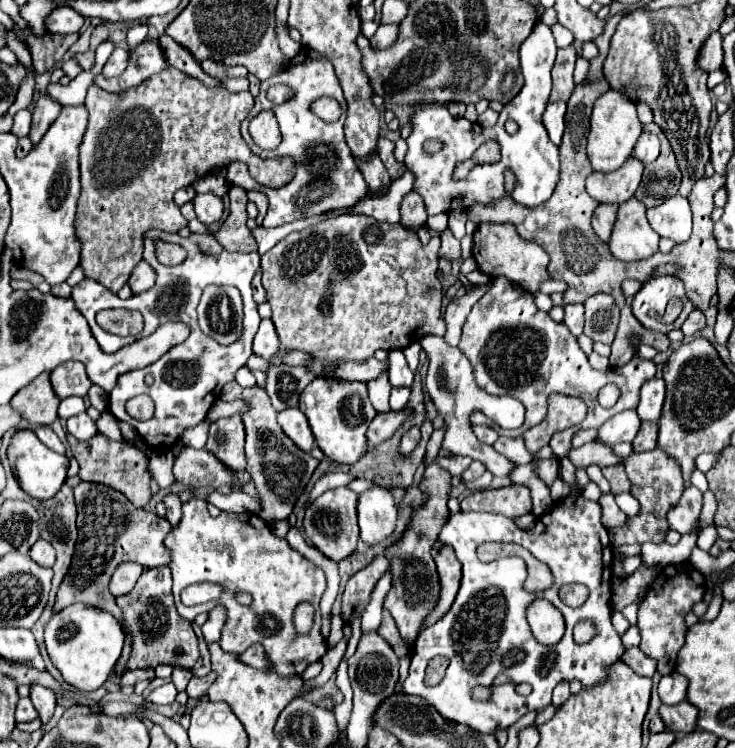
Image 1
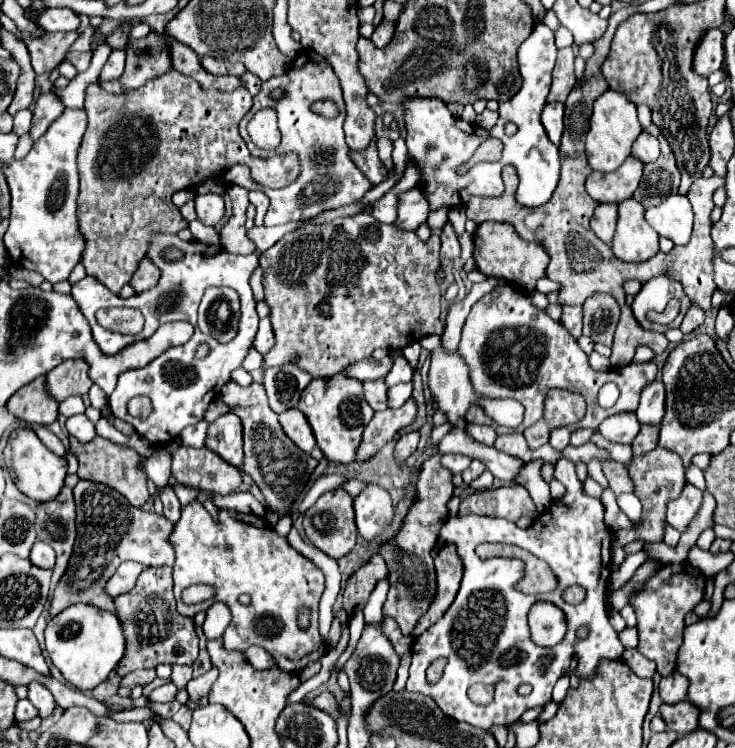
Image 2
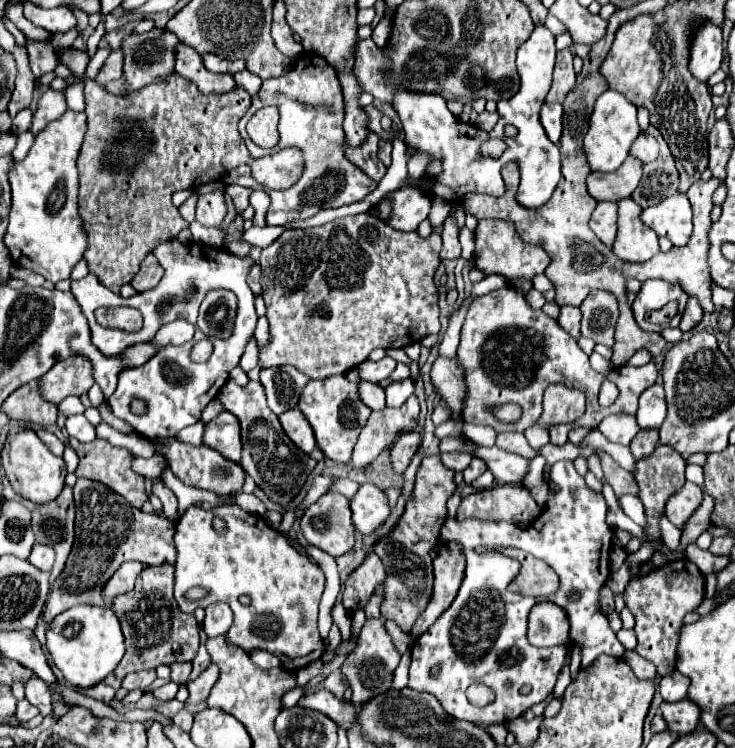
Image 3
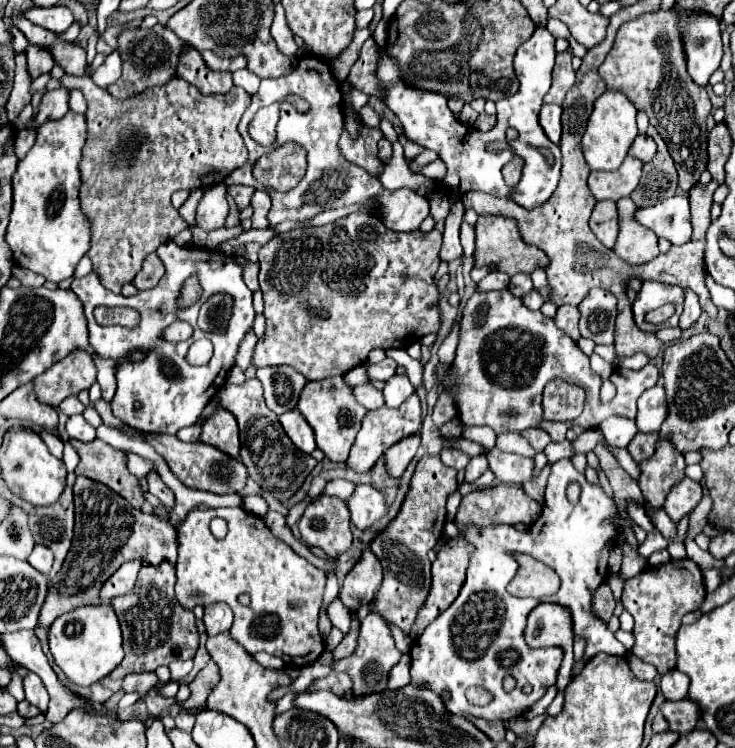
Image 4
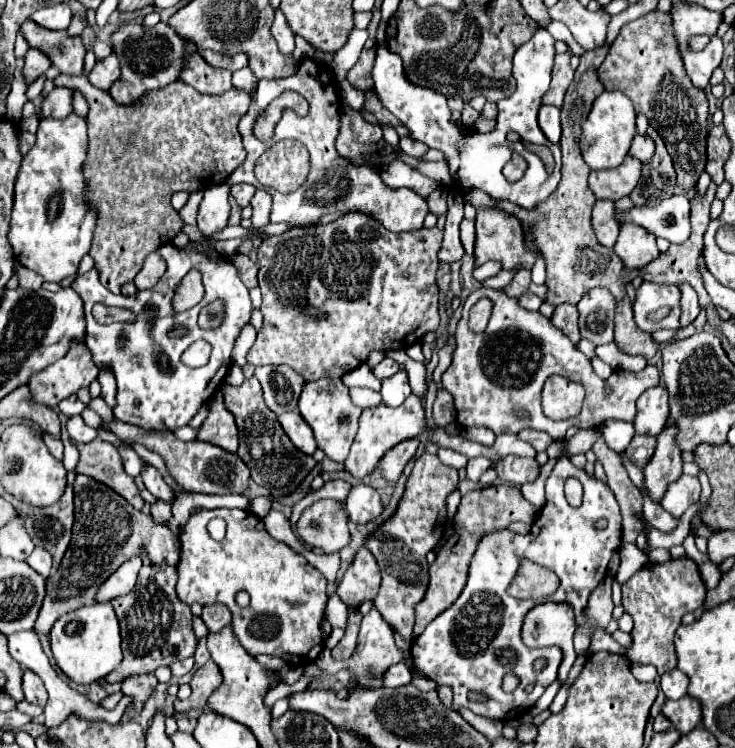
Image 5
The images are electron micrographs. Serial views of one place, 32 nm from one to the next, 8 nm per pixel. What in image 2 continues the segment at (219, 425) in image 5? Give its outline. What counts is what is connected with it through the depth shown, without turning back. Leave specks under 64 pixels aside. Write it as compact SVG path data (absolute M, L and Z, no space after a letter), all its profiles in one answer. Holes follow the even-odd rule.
M222 414L208 426L206 448L220 454L226 462L242 466L242 424L236 414Z

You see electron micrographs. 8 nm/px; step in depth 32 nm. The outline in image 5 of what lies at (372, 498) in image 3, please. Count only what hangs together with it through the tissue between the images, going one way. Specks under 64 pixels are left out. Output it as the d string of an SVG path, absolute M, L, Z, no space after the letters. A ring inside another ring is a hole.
M358 484L350 490L346 498L346 512L354 524L366 524L382 512L380 496L374 488L366 484Z

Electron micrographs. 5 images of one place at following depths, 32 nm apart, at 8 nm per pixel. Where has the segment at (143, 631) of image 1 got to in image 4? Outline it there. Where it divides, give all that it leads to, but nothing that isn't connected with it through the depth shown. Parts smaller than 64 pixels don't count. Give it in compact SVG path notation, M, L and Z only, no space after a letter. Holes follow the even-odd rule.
M146 564L138 574L134 590L112 600L112 608L120 620L126 650L122 664L110 674L112 680L122 680L128 674L154 672L158 666L168 666L176 658L178 660L194 658L198 648L196 616L184 606L180 606L180 602L174 596L174 584L176 584L174 566Z

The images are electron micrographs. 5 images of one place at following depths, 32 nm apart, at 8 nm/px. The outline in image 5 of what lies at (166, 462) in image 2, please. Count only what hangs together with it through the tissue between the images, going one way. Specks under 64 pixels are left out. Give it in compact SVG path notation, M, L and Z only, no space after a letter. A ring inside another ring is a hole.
M120 446L120 448L118 448L118 454L122 456L124 470L126 470L130 476L140 474L140 464L144 464L144 462L142 462L142 458L140 458L130 446Z

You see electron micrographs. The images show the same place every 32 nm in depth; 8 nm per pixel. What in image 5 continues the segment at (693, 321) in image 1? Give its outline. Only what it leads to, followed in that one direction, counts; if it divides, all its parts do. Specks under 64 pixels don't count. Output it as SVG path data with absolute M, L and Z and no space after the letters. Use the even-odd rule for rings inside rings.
M678 284L680 288L680 308L682 308L682 316L680 316L680 324L686 326L690 324L698 312L700 312L700 304L698 304L698 296L694 292L694 288L690 284Z

